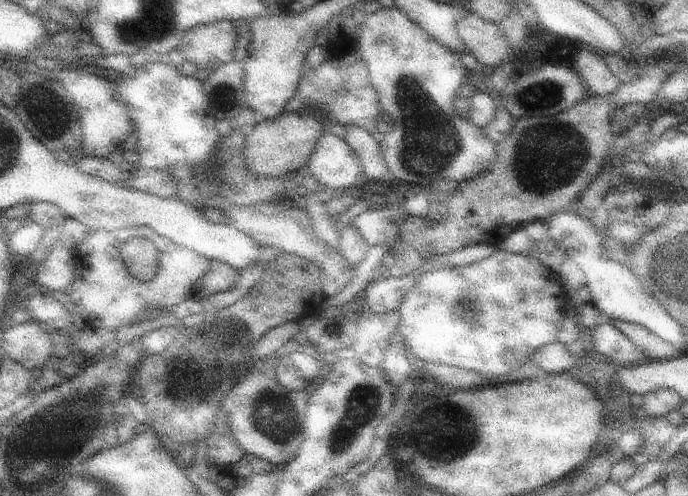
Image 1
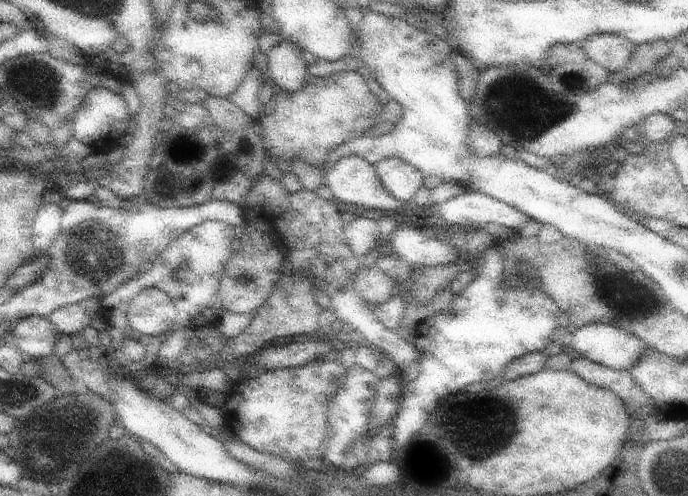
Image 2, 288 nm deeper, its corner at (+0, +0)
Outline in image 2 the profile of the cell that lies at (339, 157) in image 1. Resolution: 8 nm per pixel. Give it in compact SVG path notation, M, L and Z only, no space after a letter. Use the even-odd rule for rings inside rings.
M341 158L331 170L327 168L323 180L333 198L343 204L349 202L379 212L395 212L399 208L399 200L385 190L375 166L363 158Z

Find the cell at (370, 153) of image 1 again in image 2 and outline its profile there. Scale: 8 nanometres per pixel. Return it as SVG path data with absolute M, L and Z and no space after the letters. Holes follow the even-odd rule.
M387 158L379 162L375 170L385 190L401 202L413 200L413 194L419 188L423 188L423 180L425 180L423 172L419 172L419 168L415 168L413 164L401 158Z

